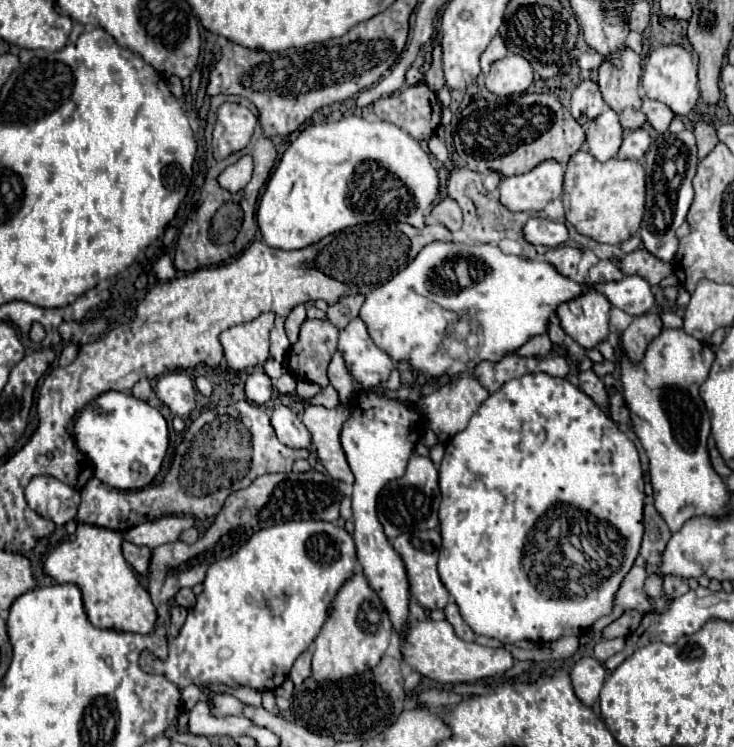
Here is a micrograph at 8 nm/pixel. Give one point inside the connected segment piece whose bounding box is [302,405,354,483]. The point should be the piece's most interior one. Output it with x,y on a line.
324,424

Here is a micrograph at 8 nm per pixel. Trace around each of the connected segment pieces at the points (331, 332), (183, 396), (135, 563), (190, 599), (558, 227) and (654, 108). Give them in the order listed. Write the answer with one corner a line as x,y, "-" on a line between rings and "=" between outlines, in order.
306,319
300,325
298,341
288,351
286,369
300,381
328,387
326,369
336,353
336,335
338,327
328,319
=
186,371
169,372
156,381
158,399
178,417
190,415
196,405
194,383
=
128,543
128,549
124,549
124,553
128,555
128,563
140,575
146,575
148,567
150,567
150,559
152,559
152,549
150,547
136,547
136,545
=
180,589
174,599
176,599
176,603
178,603
180,607
184,607
184,609
190,609
190,607
194,605
194,601
196,601
192,589
=
544,217
528,219
522,227
522,235
530,245
546,245
546,247
560,247
568,239
568,231
562,223
=
644,97
642,111
644,111
648,123
660,133
664,133
670,127
672,119
674,119
674,113
672,113
672,109
668,105
664,105
660,101
654,101
654,99
648,99
648,97

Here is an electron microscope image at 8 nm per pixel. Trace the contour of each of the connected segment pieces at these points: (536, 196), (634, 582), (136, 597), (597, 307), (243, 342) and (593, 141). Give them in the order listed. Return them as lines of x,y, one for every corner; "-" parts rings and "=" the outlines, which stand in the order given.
544,161
530,173
504,177
500,181
500,203
510,211
536,213
548,201
562,195
564,167
556,161
=
634,565
634,567
626,573
620,589
618,589
616,595
614,595
614,609
612,609
612,613
610,613
608,617
600,617
590,629
592,629
594,633
602,631
608,623
612,623
614,619
618,619
618,617
620,617
624,611
628,611
628,609
636,609
636,611
640,611
640,613
648,613
648,611
652,609
652,605
650,605
650,601
648,601
648,597
646,597
646,593
644,593
644,581
646,581
646,571
644,571
644,567
=
78,525
74,541
66,541
48,553
48,557
44,561
44,573
48,577
52,577
56,583
76,583
78,585
78,589
82,591
86,615
94,627
148,633
156,627
156,609
152,607
150,595
146,593
146,589
136,579
132,567
122,557
120,545
122,545
122,533
120,531
108,531
104,527
92,527
92,525
=
592,285
580,297
558,305
556,313
562,329
584,349
596,347
608,335
610,301
=
262,313
254,321
226,329
220,335
224,347
224,359
230,369
244,371
248,367
262,365
270,359
270,329
274,323
272,313
=
606,107
596,119
586,123
586,141
590,145
590,153
598,161
608,161
616,157
622,143
622,127
618,115

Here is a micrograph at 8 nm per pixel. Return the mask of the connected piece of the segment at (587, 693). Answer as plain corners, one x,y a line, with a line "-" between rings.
594,657
578,659
570,671
570,677
576,697
584,705
592,707
598,701
600,687
604,685
604,667
600,665
600,661
596,661

